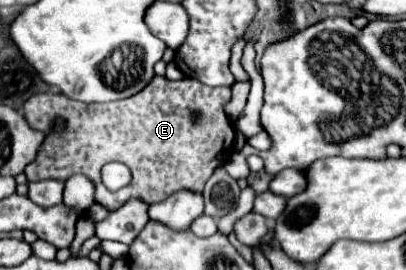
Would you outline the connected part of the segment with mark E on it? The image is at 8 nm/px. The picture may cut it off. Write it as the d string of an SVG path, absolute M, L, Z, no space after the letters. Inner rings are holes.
M154 77L146 89L134 97L102 105L72 101L58 91L36 93L24 103L24 117L30 127L44 131L46 139L24 173L28 181L66 181L72 173L82 173L96 183L96 203L108 211L122 207L128 199L160 203L182 189L202 193L208 177L224 163L224 141L226 159L234 151L234 129L224 113L230 95L230 87L206 87L190 77L180 81ZM192 111L202 113L200 121L192 121ZM58 117L66 125L62 131L52 129ZM110 161L126 163L132 171L132 181L114 193L108 191L100 179L102 167Z

